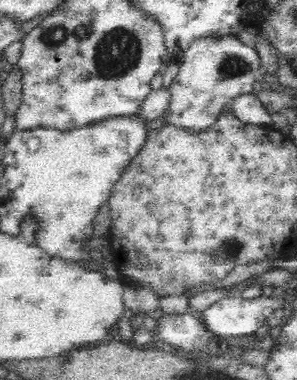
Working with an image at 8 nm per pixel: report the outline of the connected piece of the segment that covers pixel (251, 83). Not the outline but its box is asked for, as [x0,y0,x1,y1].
[163,33,262,132]

